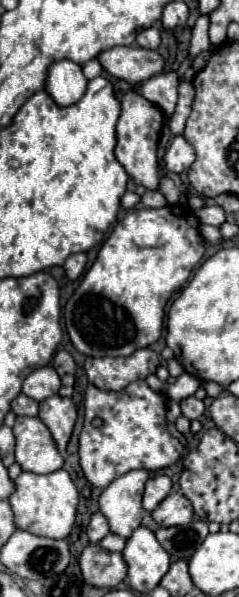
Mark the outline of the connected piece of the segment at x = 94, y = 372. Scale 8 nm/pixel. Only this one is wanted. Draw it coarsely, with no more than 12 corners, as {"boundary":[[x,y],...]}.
{"boundary":[[152,349],[130,357],[86,357],[88,381],[120,391],[160,367]]}

